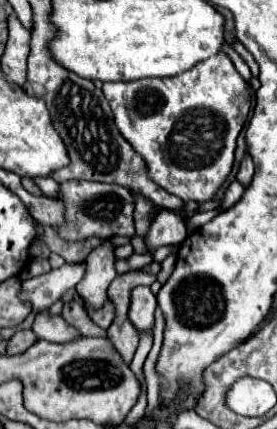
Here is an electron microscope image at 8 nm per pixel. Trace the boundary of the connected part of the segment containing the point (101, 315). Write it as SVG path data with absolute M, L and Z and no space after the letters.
M107 300L101 310L89 310L89 316L91 316L91 320L93 320L97 326L109 328L109 324L111 324L111 320L113 320L113 304L111 304L111 300Z

